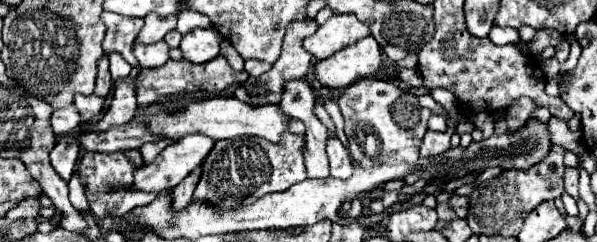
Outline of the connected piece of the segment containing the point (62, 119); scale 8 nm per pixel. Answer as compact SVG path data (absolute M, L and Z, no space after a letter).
M69 106L63 110L55 110L51 116L51 124L57 134L67 134L67 132L73 132L81 124L81 118L79 118L77 108Z

